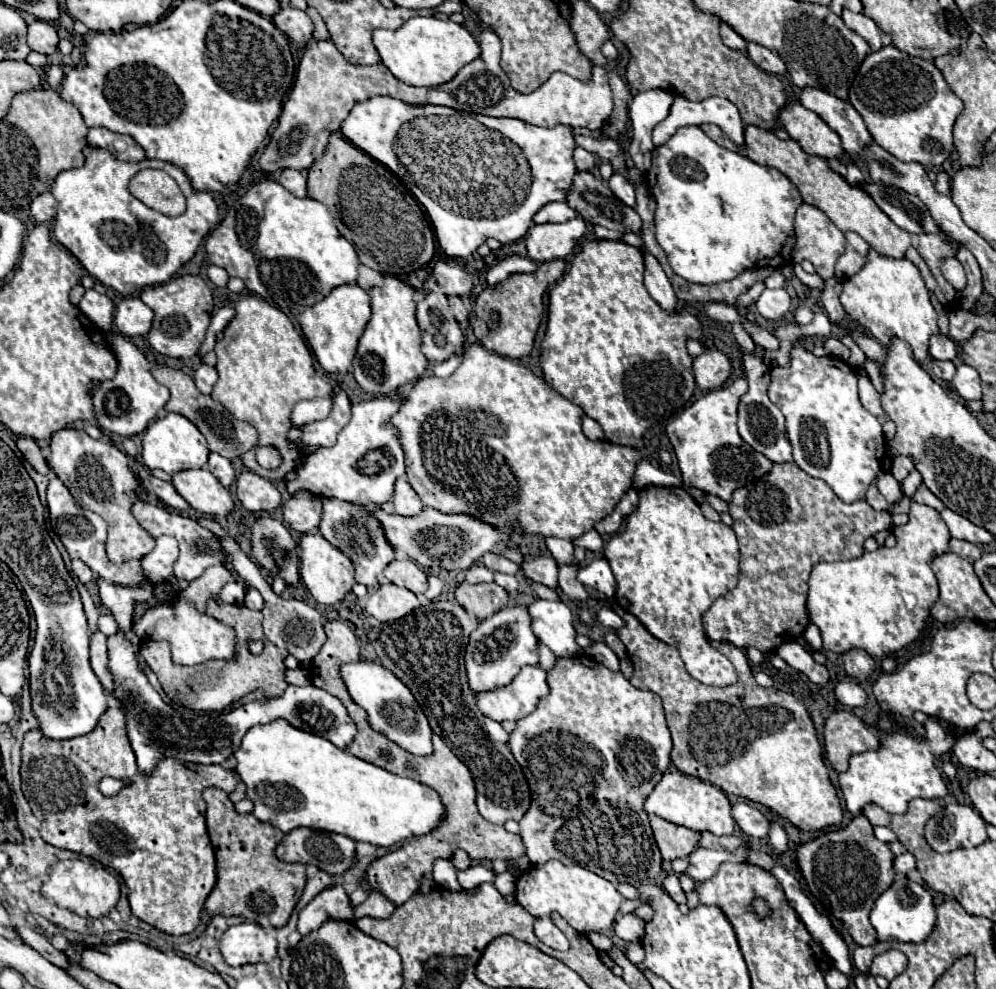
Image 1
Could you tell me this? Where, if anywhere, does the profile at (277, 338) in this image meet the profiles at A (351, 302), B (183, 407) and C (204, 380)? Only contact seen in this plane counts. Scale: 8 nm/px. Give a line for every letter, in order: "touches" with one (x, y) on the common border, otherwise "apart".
A: touches (309, 349)
B: touches (236, 418)
C: touches (216, 380)

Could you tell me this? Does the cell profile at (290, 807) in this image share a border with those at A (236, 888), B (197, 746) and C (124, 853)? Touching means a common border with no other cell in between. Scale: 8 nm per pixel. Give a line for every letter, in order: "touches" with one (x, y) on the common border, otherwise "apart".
A: touches (267, 822)
B: touches (295, 728)
C: touches (237, 777)

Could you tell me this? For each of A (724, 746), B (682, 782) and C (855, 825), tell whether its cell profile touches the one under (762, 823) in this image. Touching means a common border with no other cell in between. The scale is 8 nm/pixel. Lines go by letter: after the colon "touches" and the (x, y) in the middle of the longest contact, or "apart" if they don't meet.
A: touches (752, 803)
B: touches (732, 817)
C: apart

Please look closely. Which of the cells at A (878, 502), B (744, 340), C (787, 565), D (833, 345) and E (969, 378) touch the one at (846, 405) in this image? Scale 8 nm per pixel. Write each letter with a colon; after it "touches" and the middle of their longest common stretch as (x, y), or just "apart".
A: touches (867, 489)
B: apart
C: touches (827, 484)
D: touches (835, 357)
E: apart

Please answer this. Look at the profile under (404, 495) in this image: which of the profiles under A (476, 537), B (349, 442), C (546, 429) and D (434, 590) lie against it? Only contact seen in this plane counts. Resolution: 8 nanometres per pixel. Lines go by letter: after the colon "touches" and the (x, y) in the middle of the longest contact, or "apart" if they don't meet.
A: touches (409, 516)
B: touches (393, 486)
C: touches (413, 490)
D: apart

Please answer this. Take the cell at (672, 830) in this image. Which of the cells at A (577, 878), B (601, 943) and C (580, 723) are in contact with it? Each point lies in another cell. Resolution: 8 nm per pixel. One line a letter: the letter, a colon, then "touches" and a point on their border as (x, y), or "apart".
A: apart
B: apart
C: touches (654, 838)

